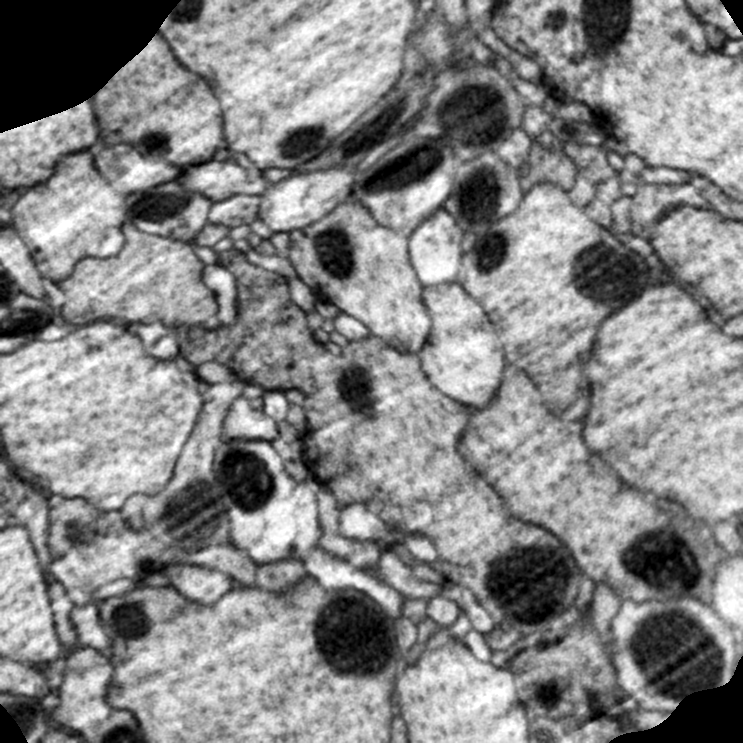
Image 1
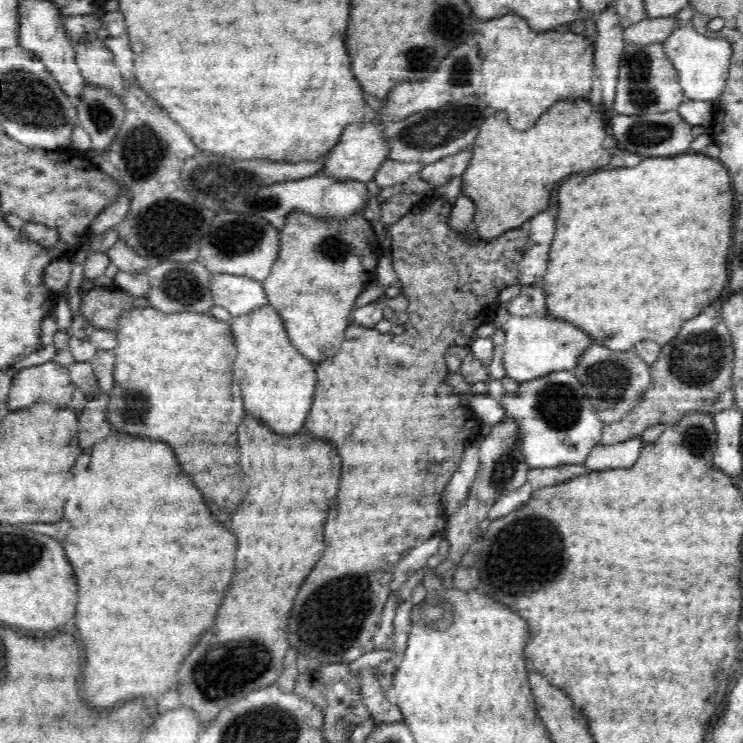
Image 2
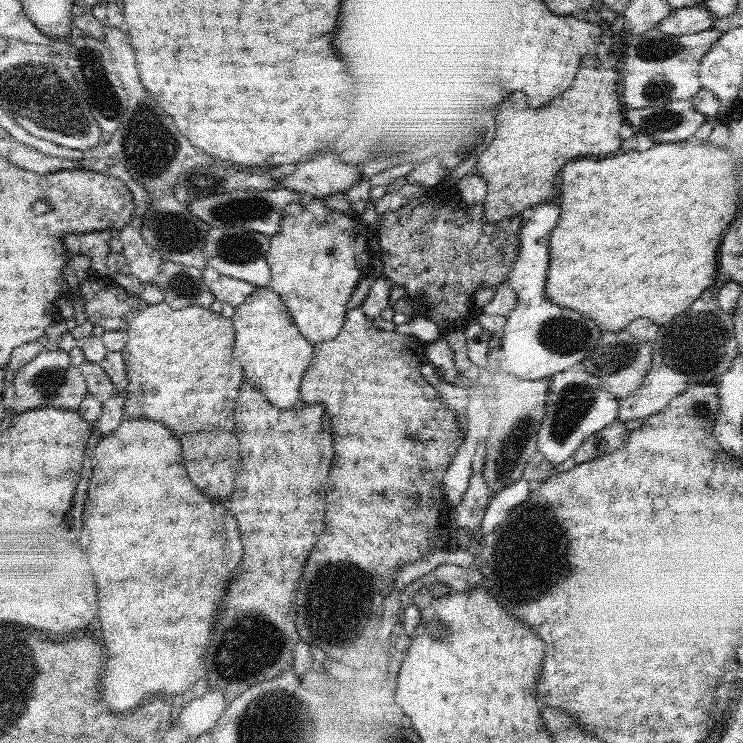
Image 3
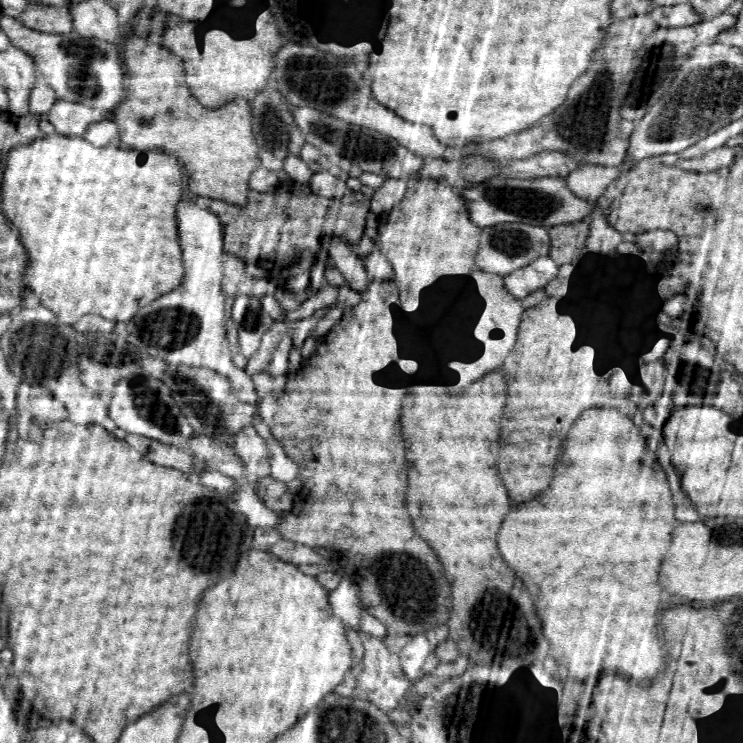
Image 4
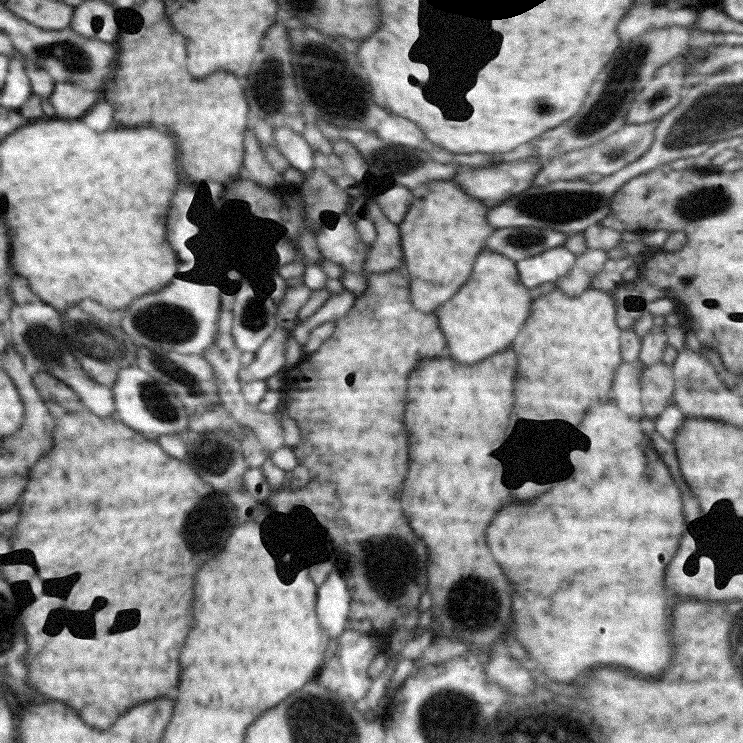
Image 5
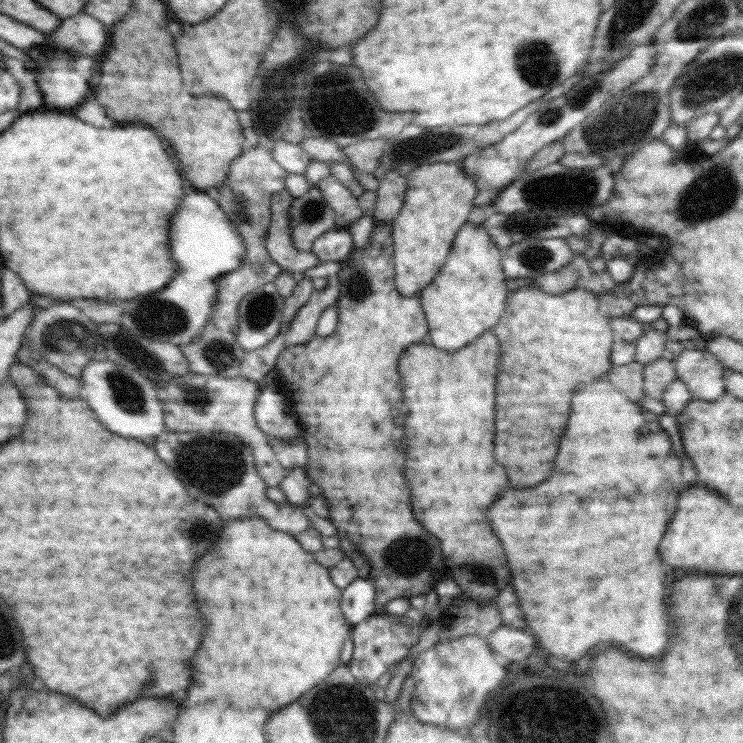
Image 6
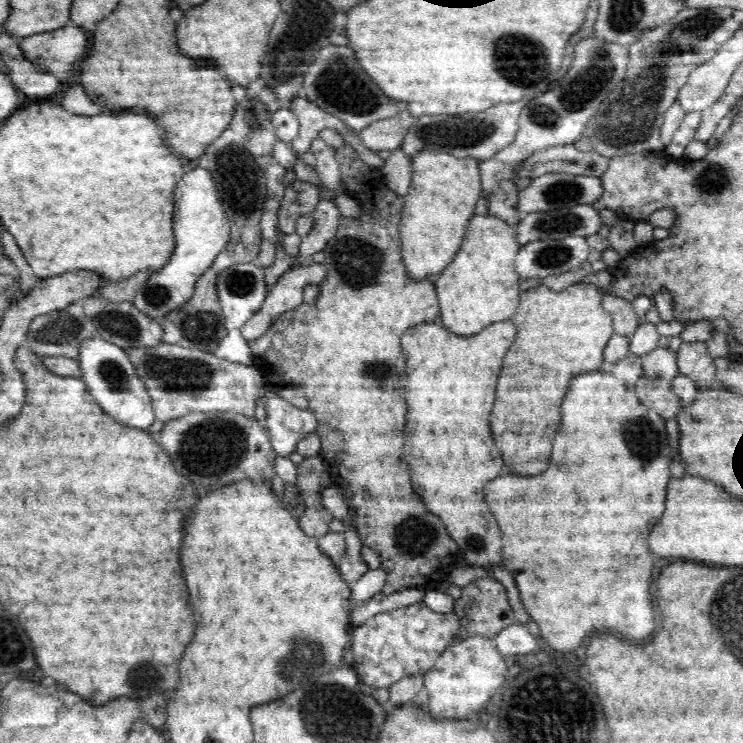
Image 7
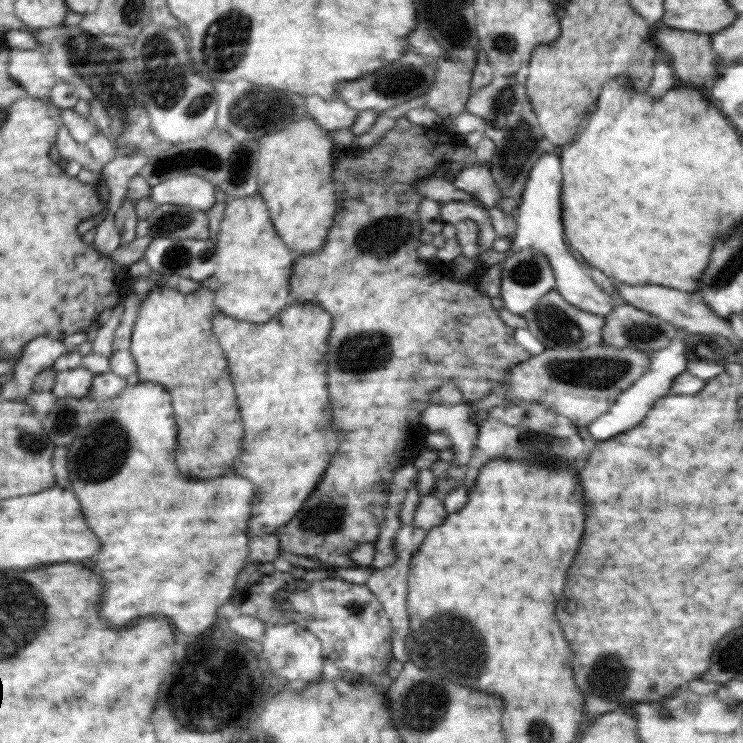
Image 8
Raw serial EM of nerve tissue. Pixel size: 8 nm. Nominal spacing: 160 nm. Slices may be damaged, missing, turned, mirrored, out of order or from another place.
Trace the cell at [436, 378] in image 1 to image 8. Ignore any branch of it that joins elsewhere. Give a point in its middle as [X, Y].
[252, 272]

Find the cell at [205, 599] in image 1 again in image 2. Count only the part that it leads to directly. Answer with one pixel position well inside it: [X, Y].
[622, 456]

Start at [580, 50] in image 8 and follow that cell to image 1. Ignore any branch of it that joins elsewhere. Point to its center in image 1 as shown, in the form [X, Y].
[153, 277]

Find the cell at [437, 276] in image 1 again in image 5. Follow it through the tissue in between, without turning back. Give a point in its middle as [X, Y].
[548, 267]

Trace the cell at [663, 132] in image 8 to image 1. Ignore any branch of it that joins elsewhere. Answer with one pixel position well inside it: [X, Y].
[94, 411]

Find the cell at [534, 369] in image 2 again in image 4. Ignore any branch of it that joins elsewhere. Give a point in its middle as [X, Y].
[188, 327]

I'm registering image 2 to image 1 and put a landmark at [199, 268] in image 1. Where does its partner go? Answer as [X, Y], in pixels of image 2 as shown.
[462, 204]

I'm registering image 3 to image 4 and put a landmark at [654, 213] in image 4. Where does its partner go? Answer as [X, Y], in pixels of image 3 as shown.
[96, 213]

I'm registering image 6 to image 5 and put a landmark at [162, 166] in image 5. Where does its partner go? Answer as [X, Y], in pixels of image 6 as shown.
[164, 183]

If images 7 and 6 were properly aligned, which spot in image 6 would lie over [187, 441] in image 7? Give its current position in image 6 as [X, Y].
[189, 451]

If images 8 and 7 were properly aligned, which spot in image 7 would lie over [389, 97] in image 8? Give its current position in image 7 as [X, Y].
[358, 106]

